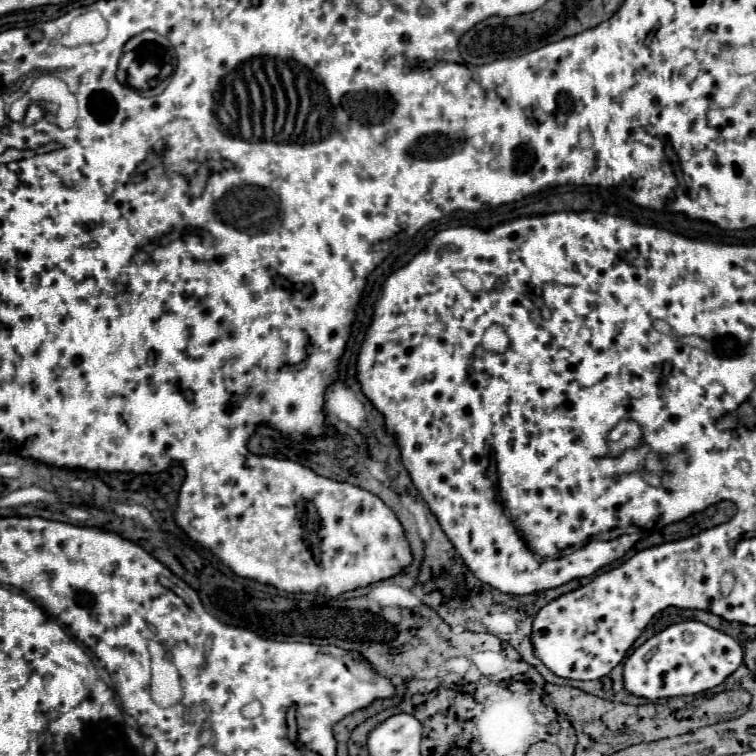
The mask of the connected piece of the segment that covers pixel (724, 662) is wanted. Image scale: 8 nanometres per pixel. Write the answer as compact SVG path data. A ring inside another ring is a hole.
M683 621L663 629L637 647L625 661L623 677L627 691L645 699L695 695L721 685L741 663L743 649L733 637L701 621Z

